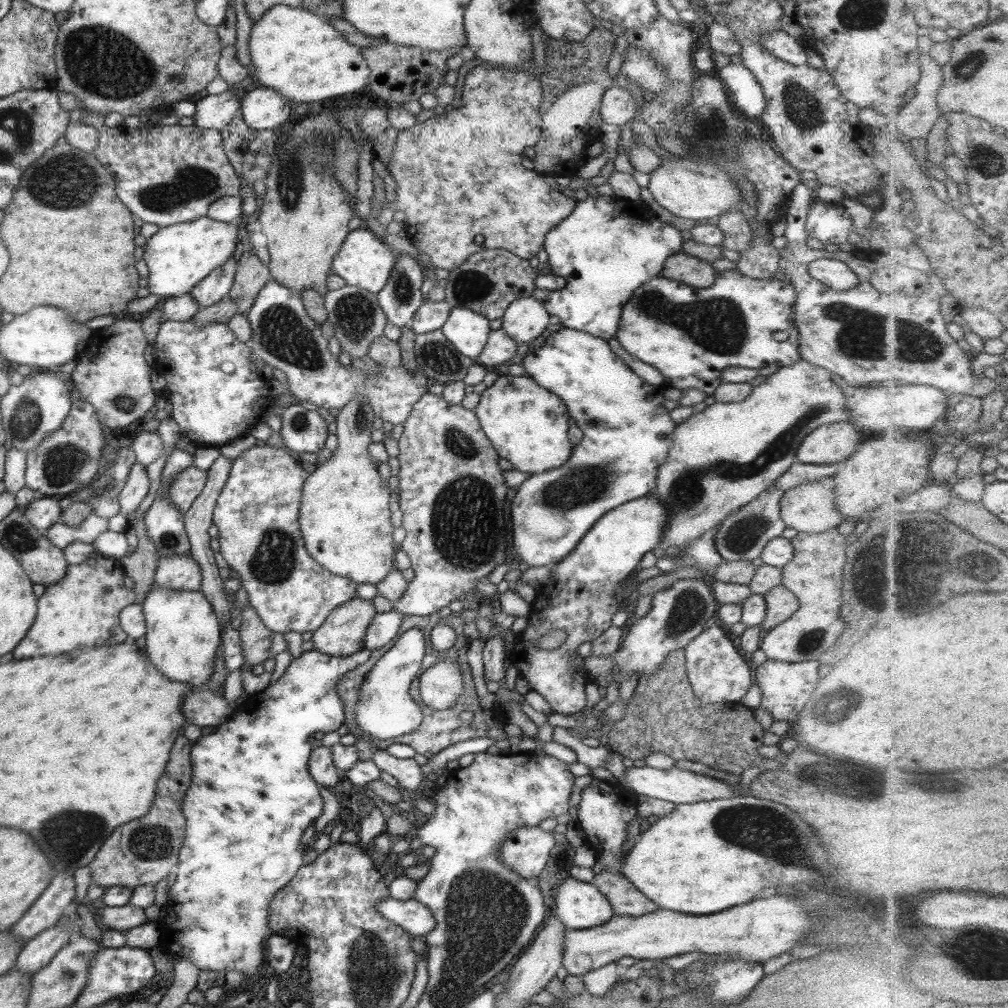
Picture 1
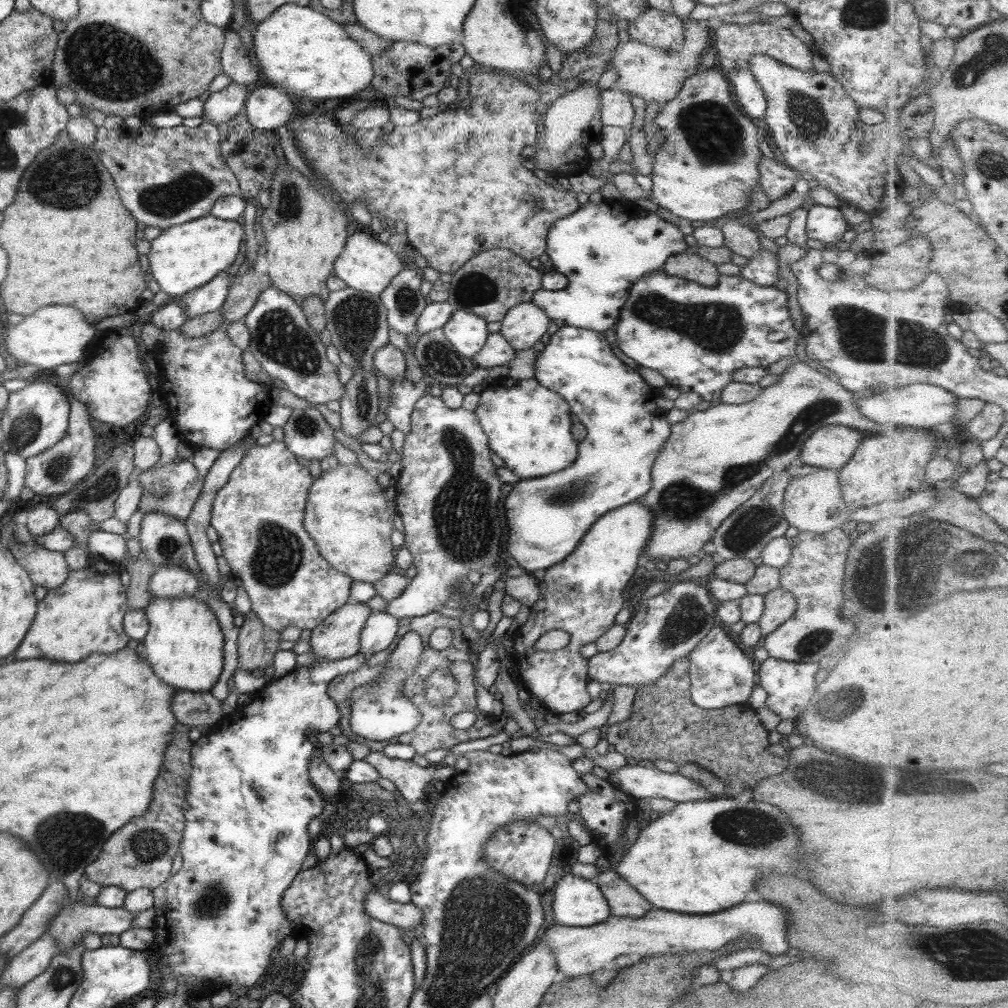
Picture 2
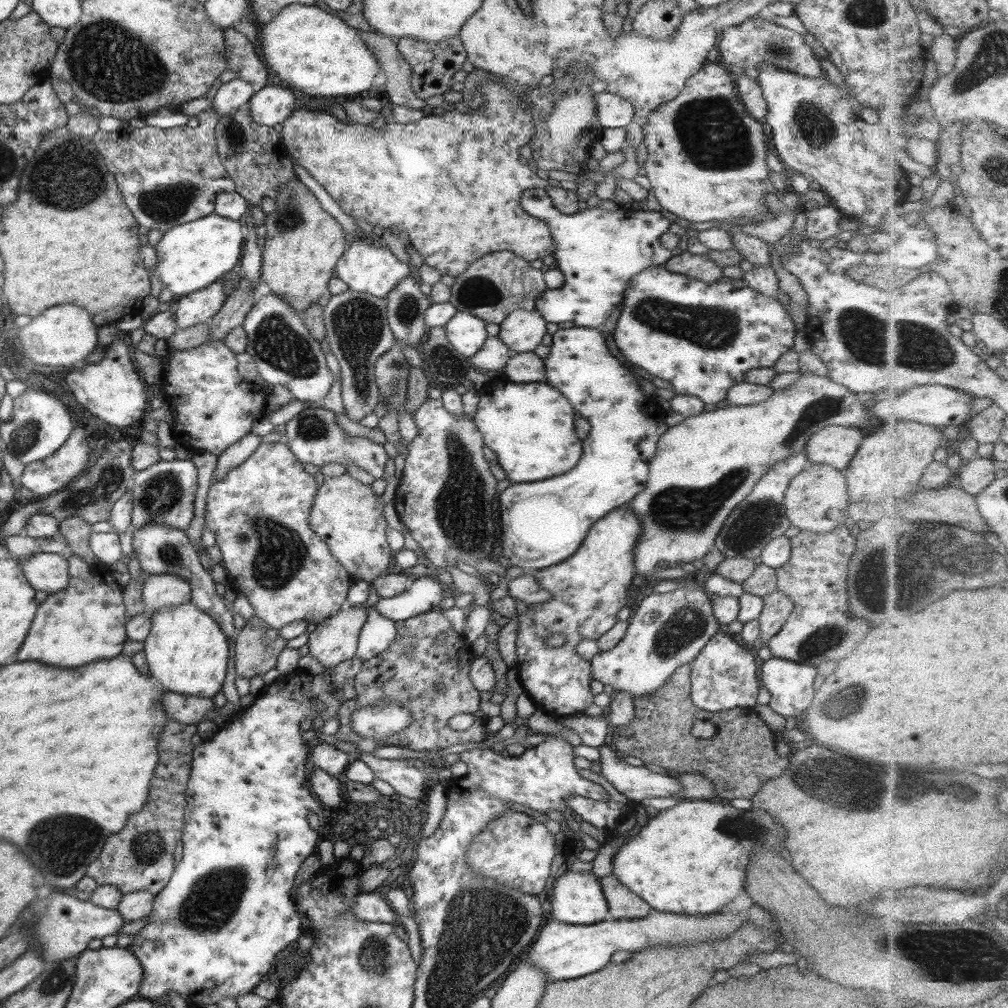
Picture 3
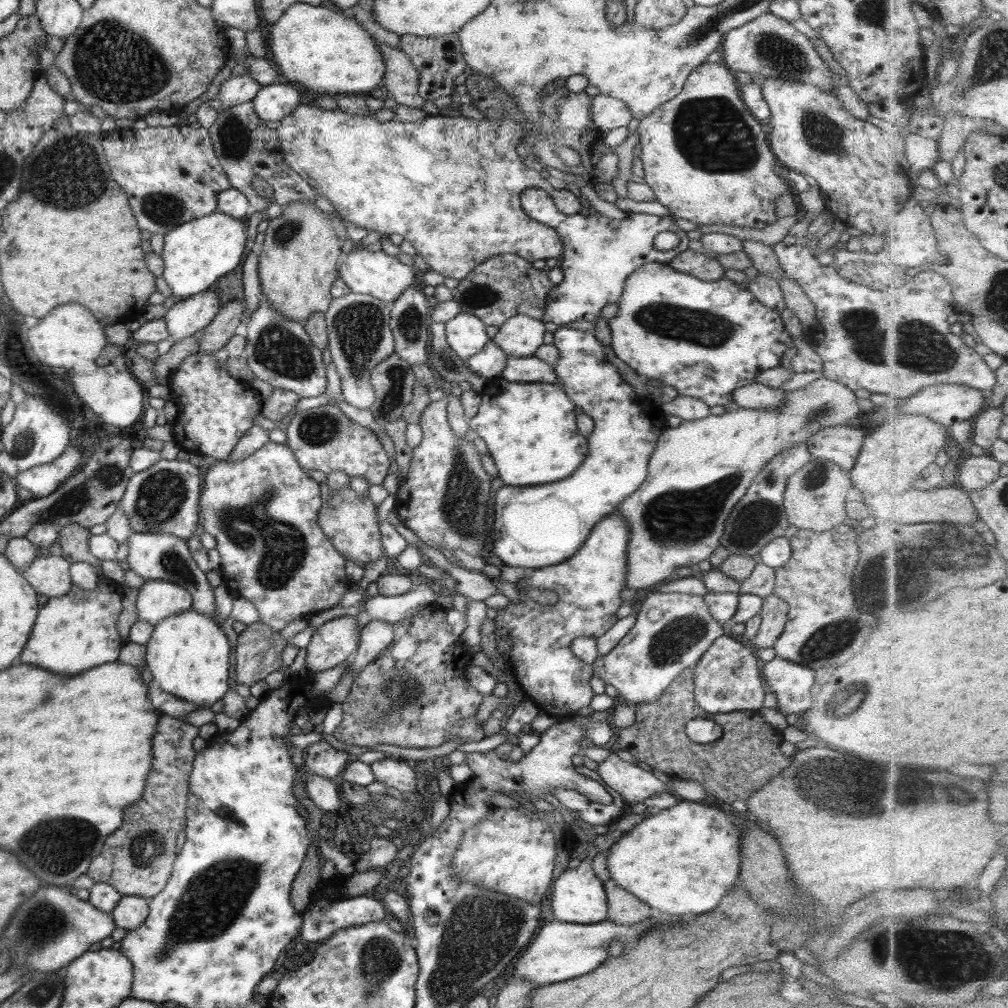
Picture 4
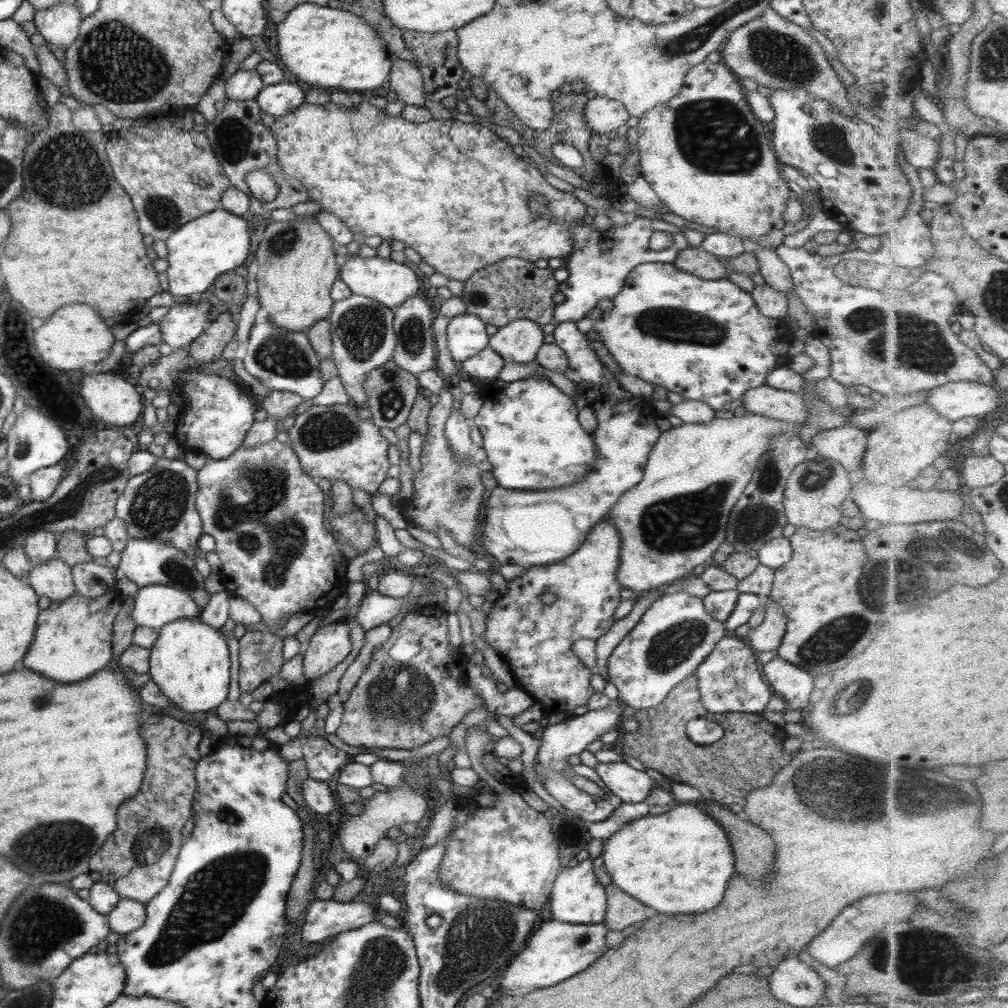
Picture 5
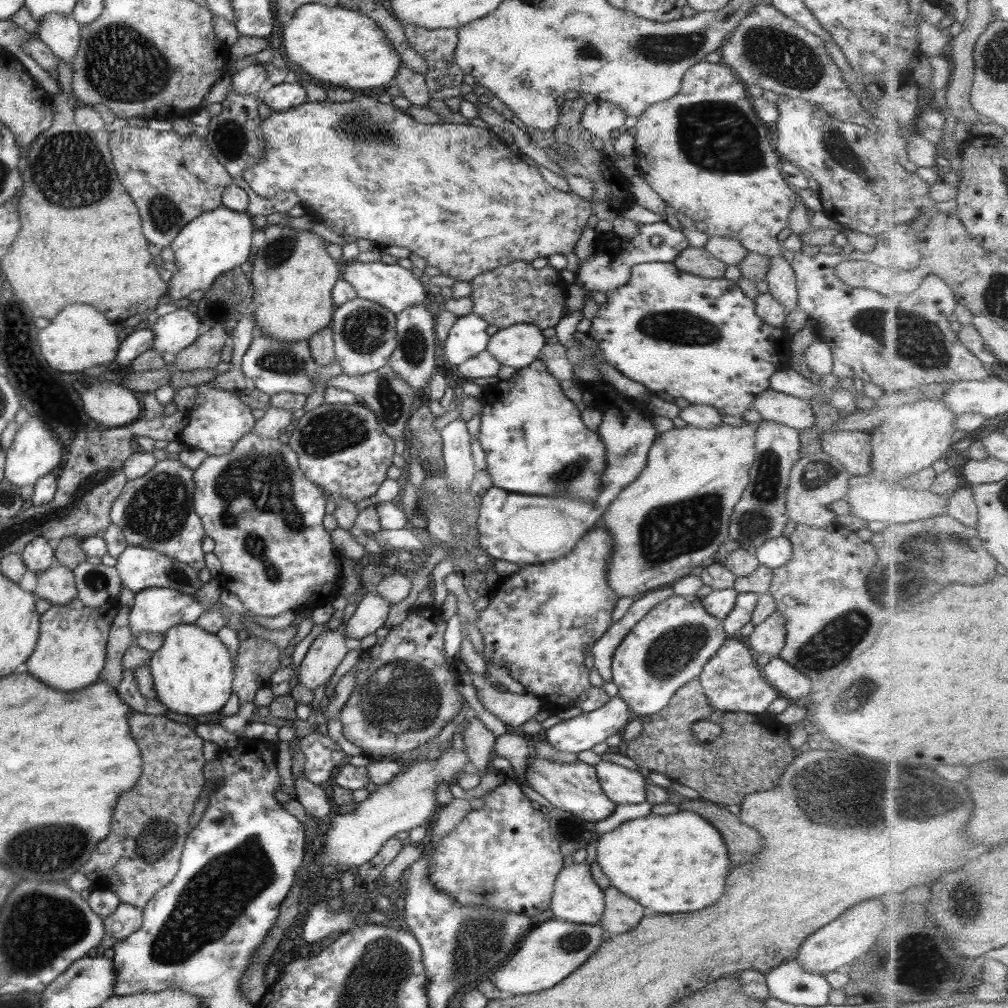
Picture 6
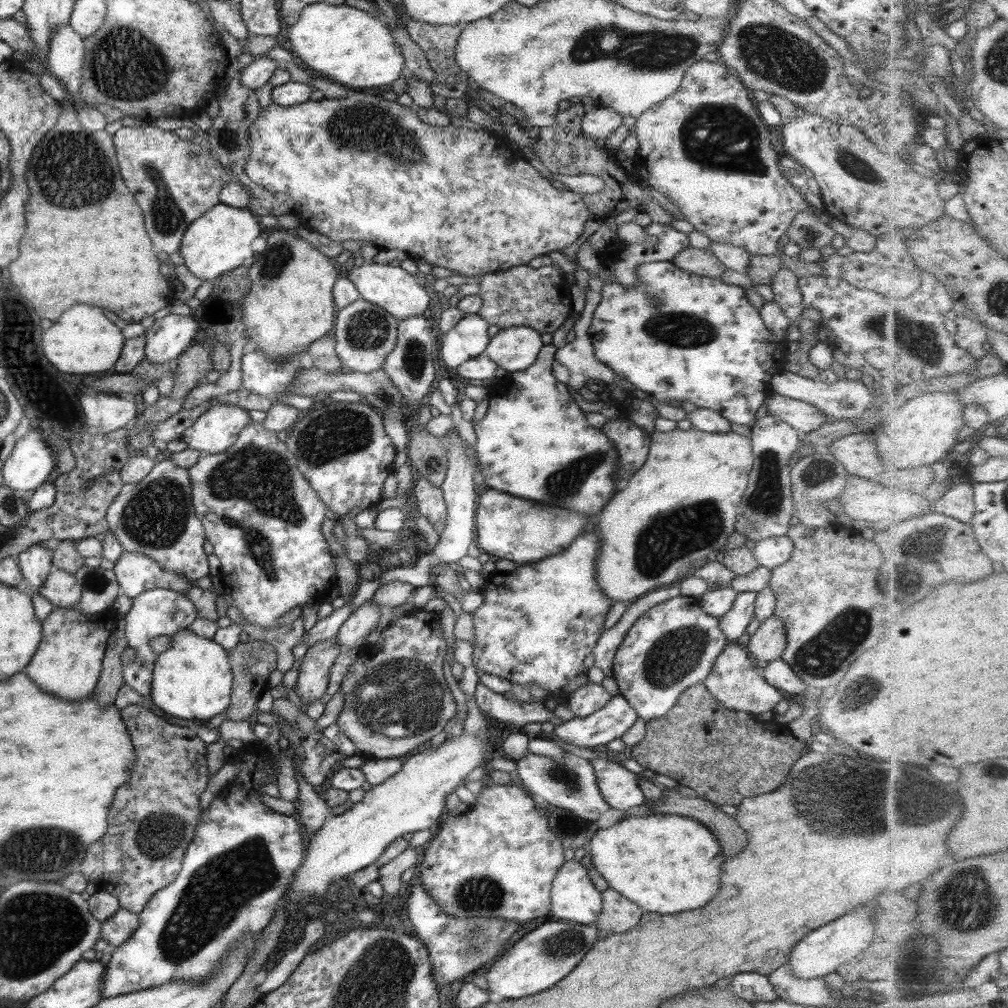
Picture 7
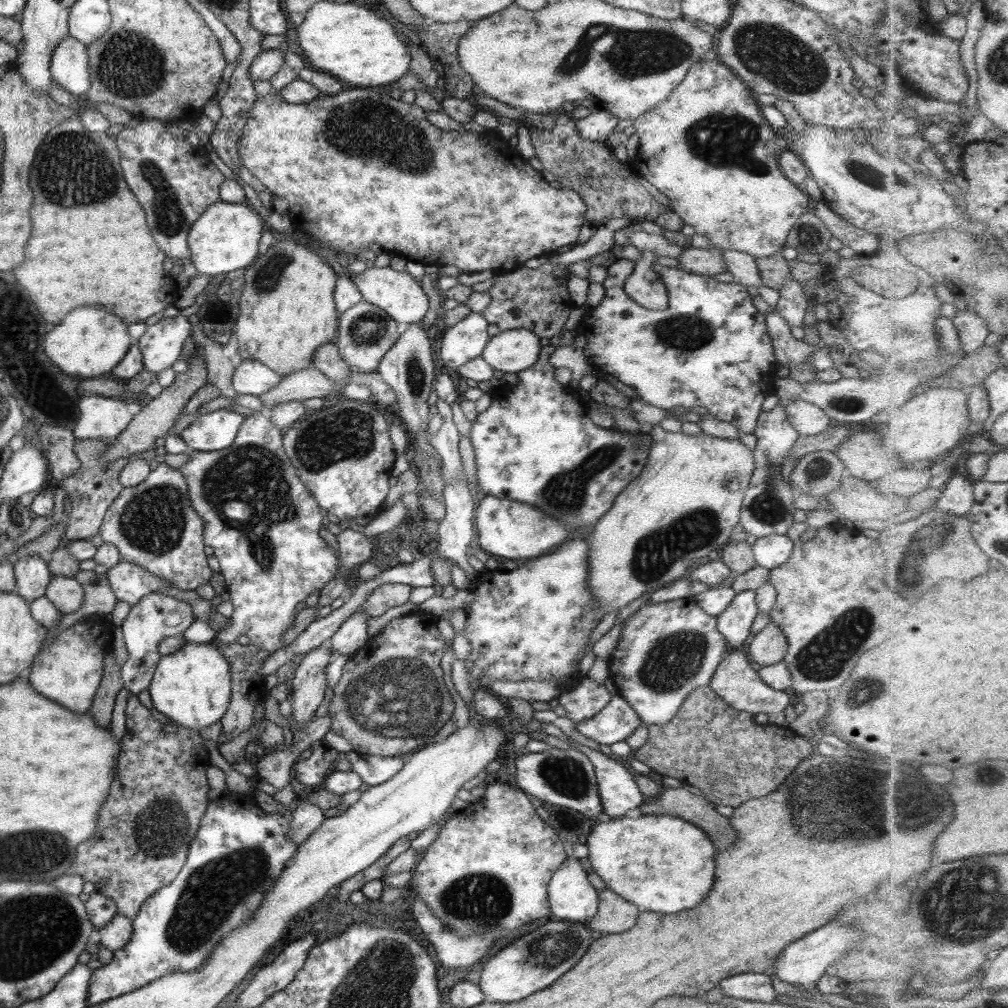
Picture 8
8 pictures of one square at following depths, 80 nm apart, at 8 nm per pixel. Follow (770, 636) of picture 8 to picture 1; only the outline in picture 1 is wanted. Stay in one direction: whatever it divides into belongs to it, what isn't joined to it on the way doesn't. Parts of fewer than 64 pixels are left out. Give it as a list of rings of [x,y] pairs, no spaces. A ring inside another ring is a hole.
[[[781,584],[770,588],[762,597],[766,604],[766,613],[759,628],[763,633],[787,620],[800,605],[796,596]]]

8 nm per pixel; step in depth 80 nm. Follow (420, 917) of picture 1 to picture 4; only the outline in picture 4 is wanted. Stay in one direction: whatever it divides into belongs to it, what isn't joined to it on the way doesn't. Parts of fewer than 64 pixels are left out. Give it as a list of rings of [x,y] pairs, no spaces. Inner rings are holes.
[[[369,896],[327,901],[321,907],[307,908],[302,915],[299,933],[303,941],[323,942],[341,927],[362,925],[389,918],[381,902]]]

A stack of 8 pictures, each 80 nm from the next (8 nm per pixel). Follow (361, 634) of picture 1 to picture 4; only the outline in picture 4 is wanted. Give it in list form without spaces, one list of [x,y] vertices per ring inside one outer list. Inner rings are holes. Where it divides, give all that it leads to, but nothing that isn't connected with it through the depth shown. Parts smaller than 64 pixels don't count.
[[[349,615],[326,621],[313,631],[304,659],[311,676],[341,664],[358,647],[358,622]]]

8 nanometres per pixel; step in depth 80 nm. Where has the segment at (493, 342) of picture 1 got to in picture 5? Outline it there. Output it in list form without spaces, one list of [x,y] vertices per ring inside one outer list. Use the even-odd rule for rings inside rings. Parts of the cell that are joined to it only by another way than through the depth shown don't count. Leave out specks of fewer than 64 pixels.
[[[485,347],[473,356],[460,362],[461,370],[463,370],[462,374],[465,374],[465,377],[470,380],[497,379],[497,375],[503,365],[503,359],[489,347]]]

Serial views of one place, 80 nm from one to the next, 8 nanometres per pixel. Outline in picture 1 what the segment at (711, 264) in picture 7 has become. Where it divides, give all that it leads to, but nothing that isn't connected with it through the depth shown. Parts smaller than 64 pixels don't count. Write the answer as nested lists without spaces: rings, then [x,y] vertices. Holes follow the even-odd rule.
[[[681,250],[667,257],[659,276],[676,280],[683,288],[697,290],[713,284],[716,271],[710,263],[685,254]]]

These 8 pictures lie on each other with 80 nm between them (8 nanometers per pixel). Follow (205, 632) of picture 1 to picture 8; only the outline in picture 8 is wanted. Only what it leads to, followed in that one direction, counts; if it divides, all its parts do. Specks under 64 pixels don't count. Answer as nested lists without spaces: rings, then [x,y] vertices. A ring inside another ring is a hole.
[[[184,640],[173,654],[159,657],[148,692],[155,710],[161,712],[179,727],[198,731],[222,717],[230,701],[230,681],[227,661],[213,642],[197,644]]]

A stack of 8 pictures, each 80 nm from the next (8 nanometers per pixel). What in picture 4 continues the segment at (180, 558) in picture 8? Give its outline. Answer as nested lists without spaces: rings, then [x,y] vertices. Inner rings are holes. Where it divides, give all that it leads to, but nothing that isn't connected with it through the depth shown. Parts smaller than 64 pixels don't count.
[[[162,460],[130,476],[119,507],[128,516],[131,532],[157,532],[181,538],[183,542],[196,531],[200,472],[190,462]]]

